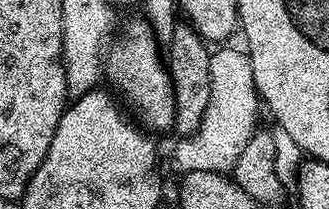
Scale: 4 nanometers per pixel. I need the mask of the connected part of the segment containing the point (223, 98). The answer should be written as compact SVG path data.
M230 47L217 48L210 57L212 90L204 119L193 133L176 141L172 159L181 174L192 171L231 172L245 144L257 132L260 98L252 75L250 56L241 48L226 48Z

